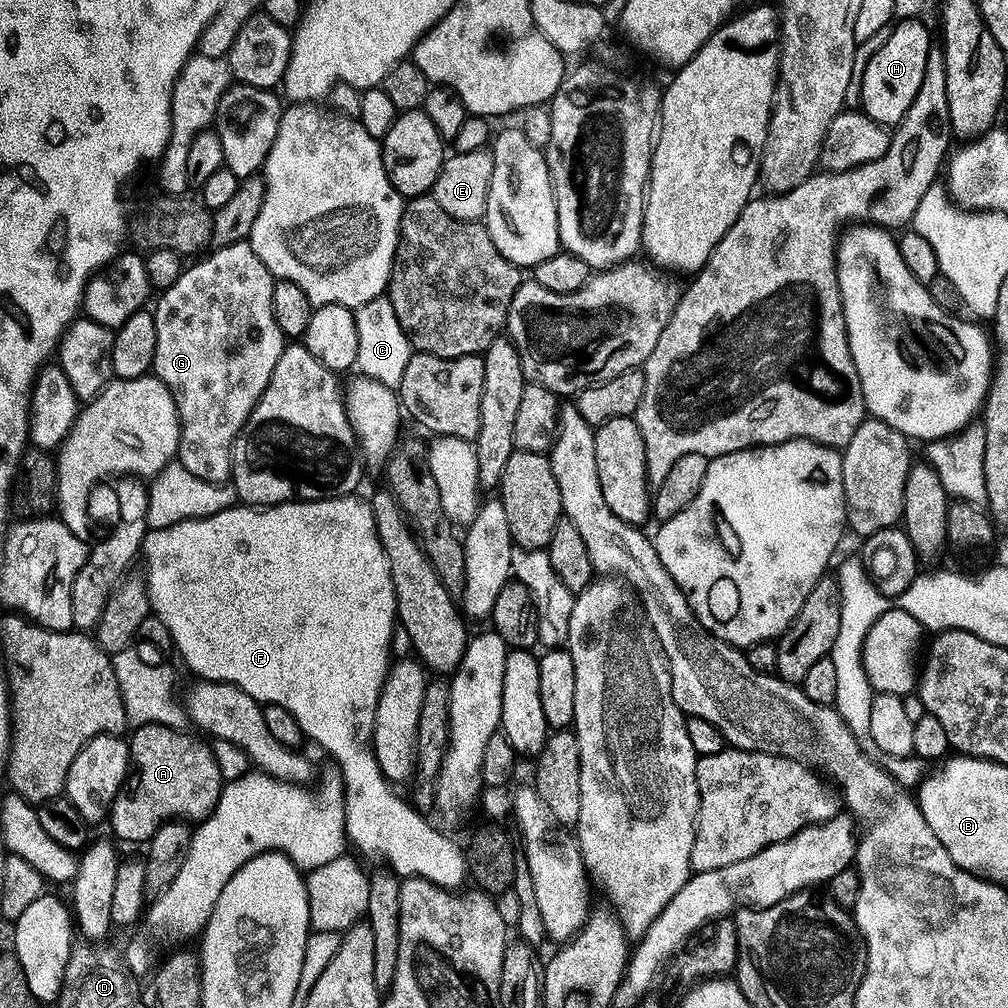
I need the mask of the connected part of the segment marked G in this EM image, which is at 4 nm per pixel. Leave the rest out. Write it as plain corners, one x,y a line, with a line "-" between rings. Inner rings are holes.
239,240
238,242
234,242
233,244
225,244
223,246
217,247
215,250
217,252
209,251
207,253
207,255
209,254
209,256
206,257
205,260
197,259
195,262
192,262
197,262
197,264
192,264
189,266
189,268
187,265
187,267
185,267
183,271
181,271
180,277
178,278
178,282
174,282
174,286
170,286
169,288
163,289
163,291
159,293
160,301
157,302
156,308
154,307
154,315
156,317
156,349
154,350
154,362
152,363
152,372
170,390
170,394
172,395
172,397
174,398
174,402
176,403
176,409
178,410
178,418
180,419
180,451
178,453
178,463
180,463
182,466
186,466
186,470
190,470
190,474
194,474
195,476
197,476
198,478
202,478
206,482
222,484
225,483
225,481
227,481
232,474
232,447
230,447
230,442
228,442
228,440
224,440
224,438
226,438
226,430
222,432
222,414
226,416
226,412
232,412
232,404
244,404
244,408
249,408
251,411
254,410
254,406
258,403
258,401
260,401
260,399
262,398
262,394
266,390
266,386
270,382
270,374
274,374
274,366
278,366
278,358
282,358
282,354
284,353
284,349
286,347
286,337
284,335
283,330
278,326
278,322
274,318
274,306
272,305
272,299
274,298
274,277
272,271
270,271
269,268
262,262
262,258
258,258
258,254
254,254
254,250
252,249
251,243
249,243
248,240
-
248,322
250,322
252,326
256,326
256,366
252,366
252,370
250,370
250,378
200,378
200,376
202,376
202,364
204,364
204,372
206,372
206,376
210,374
210,372
208,372
208,368
206,368
206,366
208,366
208,364
206,364
206,358
208,358
208,352
210,352
210,348
208,348
208,346
210,346
210,344
212,344
212,346
216,346
216,348
214,348
214,352
216,352
218,356
224,356
224,358
228,360
228,354
230,354
228,346
232,346
234,338
238,338
238,336
240,336
238,332
242,332
242,328
246,328
246,324
248,324

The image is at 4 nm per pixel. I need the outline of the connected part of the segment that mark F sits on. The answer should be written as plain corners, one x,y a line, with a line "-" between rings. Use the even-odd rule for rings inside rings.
355,495
339,496
337,500
302,500
271,506
233,506
222,510
213,516
204,516
200,520
183,520
174,526
153,528
144,535
142,561
148,571
146,587
148,603
151,611
170,630
175,651
180,651
184,664
190,671
204,682
217,684
233,684
241,688
250,698
261,705
277,704
286,706
290,714
298,722
309,741
313,740
320,748
325,748
334,759
340,762
342,775
342,799
344,802
344,828
346,836
353,845
372,844
372,848
380,848
383,853
382,861
400,878
421,876
430,880
440,888
456,890
466,880
466,856
448,836
443,836
436,828
423,828
415,824
418,813
407,799
399,800
392,793
393,785
385,779
375,754
370,750
372,727
375,720
375,708
378,706
379,694
383,682
388,676
390,657
388,658
388,643
392,640
392,624
397,623
396,591
390,578
390,566
386,562
386,554
382,542
376,533
376,523
372,513
371,503
356,500
-
432,863
432,868
423,868
420,864

